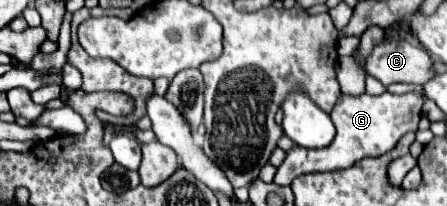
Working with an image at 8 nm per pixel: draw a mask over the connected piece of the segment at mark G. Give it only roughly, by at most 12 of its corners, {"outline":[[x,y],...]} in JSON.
{"outline":[[342,95],[326,149],[296,145],[274,175],[346,169],[418,129],[424,97]]}

